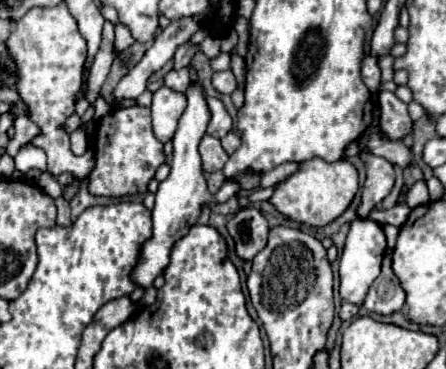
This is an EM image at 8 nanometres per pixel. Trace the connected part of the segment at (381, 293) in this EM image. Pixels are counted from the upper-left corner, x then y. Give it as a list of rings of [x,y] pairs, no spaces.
[[[387,250],[381,274],[369,288],[363,306],[377,314],[393,314],[401,310],[403,304],[405,304],[405,290],[401,288],[397,276],[391,270],[391,250]]]

